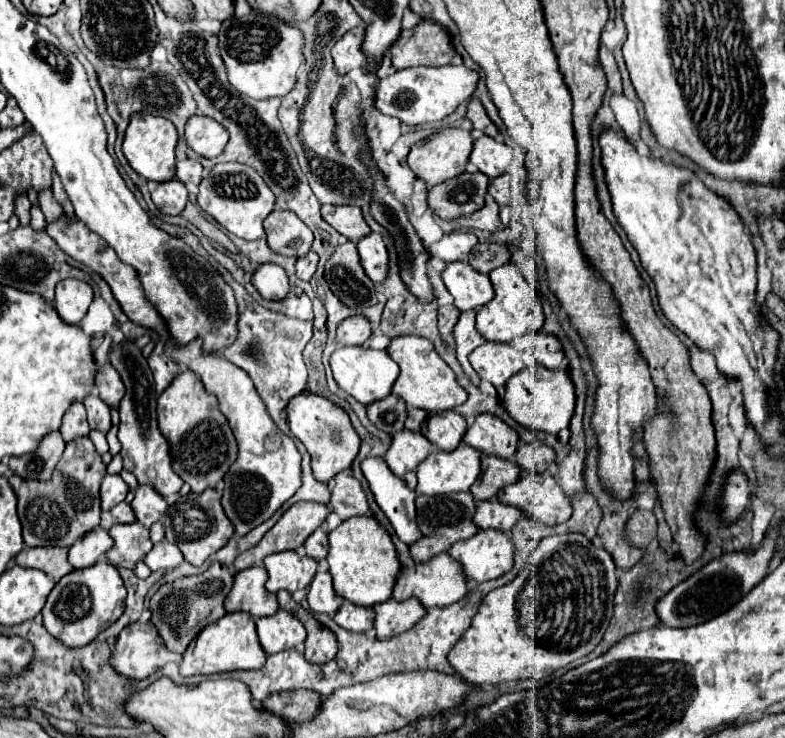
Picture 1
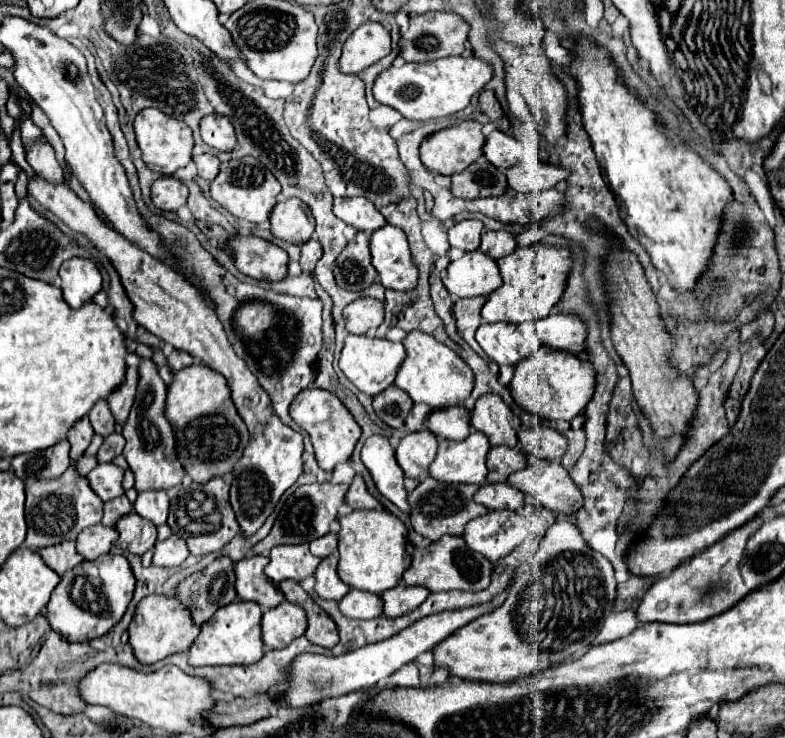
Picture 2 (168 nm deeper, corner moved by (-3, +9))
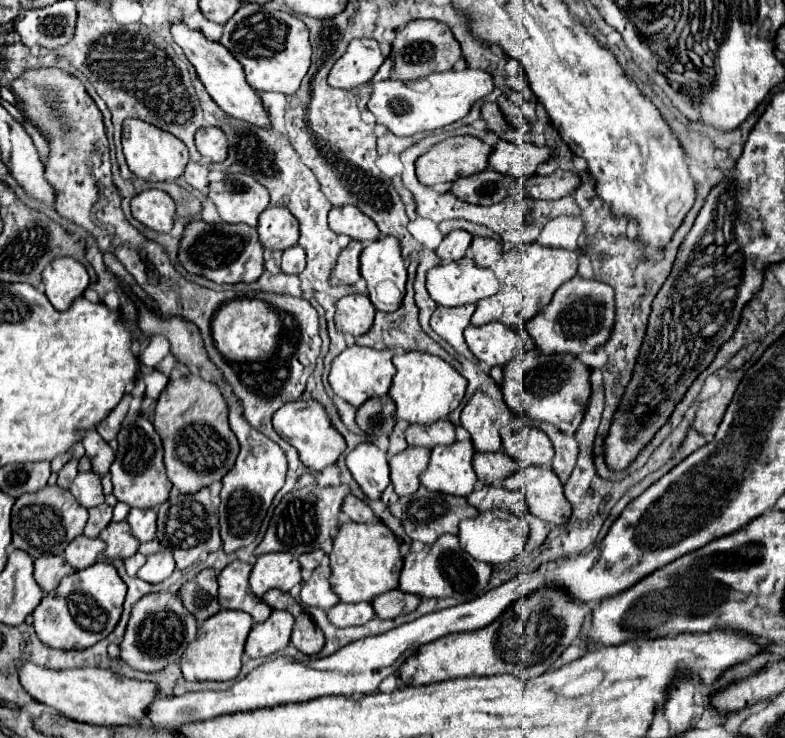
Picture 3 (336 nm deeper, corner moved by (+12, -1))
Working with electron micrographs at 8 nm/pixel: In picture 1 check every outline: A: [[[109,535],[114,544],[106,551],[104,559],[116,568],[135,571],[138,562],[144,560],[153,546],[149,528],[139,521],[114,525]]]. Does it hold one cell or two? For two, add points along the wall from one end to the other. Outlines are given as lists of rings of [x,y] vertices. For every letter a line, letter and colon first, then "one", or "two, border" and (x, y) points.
A: one

